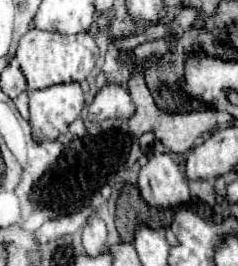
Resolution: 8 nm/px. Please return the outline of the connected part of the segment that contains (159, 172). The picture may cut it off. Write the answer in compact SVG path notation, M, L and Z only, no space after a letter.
M154 154L140 170L140 196L156 210L188 206L192 202L188 182L170 154Z

